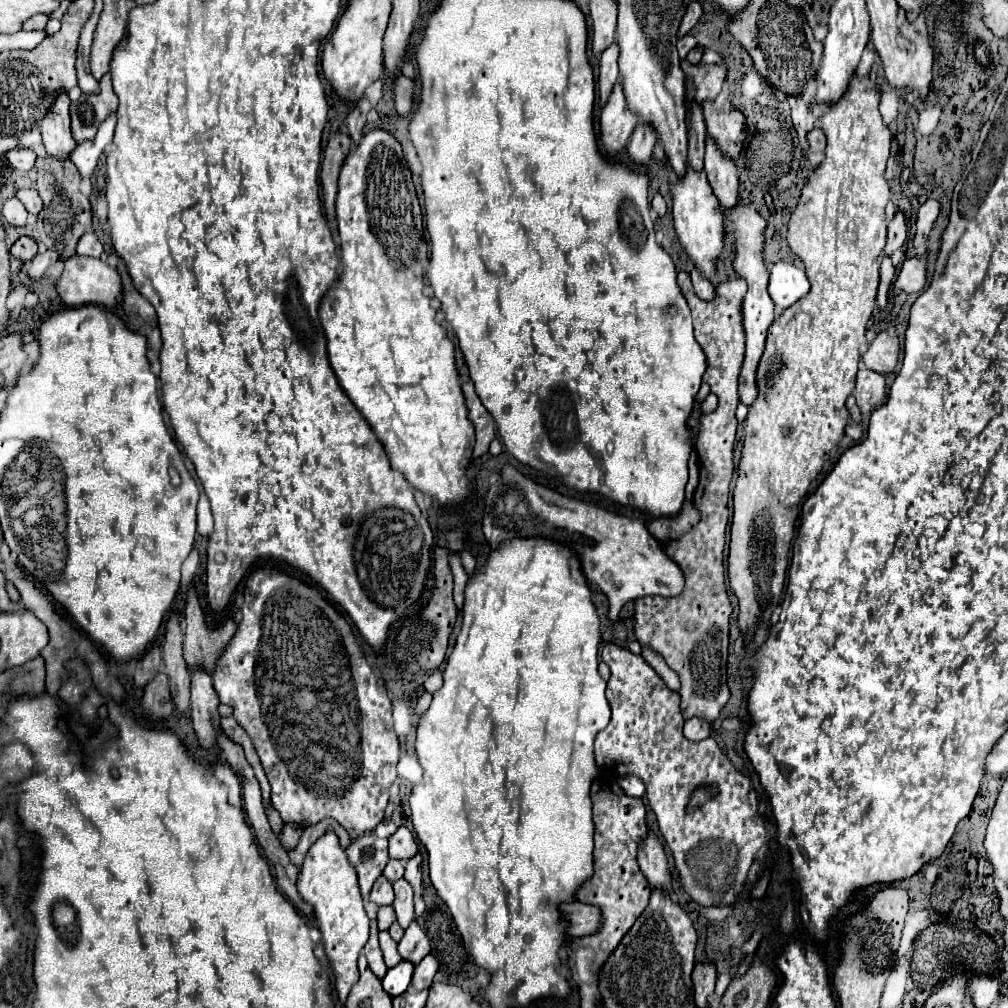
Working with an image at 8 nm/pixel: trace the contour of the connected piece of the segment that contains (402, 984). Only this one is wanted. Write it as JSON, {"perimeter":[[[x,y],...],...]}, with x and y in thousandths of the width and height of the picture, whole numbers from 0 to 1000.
{"perimeter":[[[400,952],[396,954],[394,958],[390,958],[390,962],[384,962],[382,970],[380,970],[380,980],[388,986],[388,988],[396,988],[400,986],[406,976],[408,976],[408,970],[410,970],[410,956]]]}

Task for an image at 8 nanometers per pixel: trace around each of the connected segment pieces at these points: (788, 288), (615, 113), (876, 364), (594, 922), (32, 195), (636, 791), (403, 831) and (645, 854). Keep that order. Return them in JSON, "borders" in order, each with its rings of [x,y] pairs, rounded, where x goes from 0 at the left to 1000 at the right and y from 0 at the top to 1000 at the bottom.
{"borders":[[[[783,260],[767,262],[763,276],[763,294],[767,296],[771,306],[783,306],[793,296],[797,296],[803,290],[803,286],[803,276],[795,264]]],[[[612,81],[594,117],[598,149],[606,155],[620,149],[630,125],[632,125],[632,115],[624,111],[618,95],[618,85],[616,81]]],[[[872,329],[870,335],[862,341],[860,349],[856,351],[856,361],[874,371],[882,371],[888,367],[892,357],[892,337],[882,329]]],[[[568,895],[568,897],[557,897],[557,905],[559,909],[566,915],[563,927],[566,931],[576,931],[576,929],[586,929],[596,921],[596,901],[592,899],[584,899],[584,897],[576,897],[576,895]]],[[[19,188],[19,190],[17,190],[17,196],[25,202],[25,206],[27,206],[31,212],[39,212],[41,206],[43,206],[43,200],[41,200],[37,188]]],[[[616,770],[612,776],[614,776],[614,780],[618,782],[618,786],[622,790],[632,790],[632,792],[638,792],[640,790],[640,780],[630,770],[620,770],[620,772]]],[[[398,819],[388,831],[386,831],[386,849],[388,851],[408,851],[414,847],[414,831],[410,829],[410,825],[404,819]]],[[[644,825],[644,831],[640,833],[640,837],[636,837],[632,855],[634,855],[636,865],[644,873],[646,881],[658,881],[660,885],[664,883],[664,879],[666,879],[666,865],[664,865],[662,849],[660,849],[658,839],[654,837],[654,833],[650,831],[648,825]]]]}

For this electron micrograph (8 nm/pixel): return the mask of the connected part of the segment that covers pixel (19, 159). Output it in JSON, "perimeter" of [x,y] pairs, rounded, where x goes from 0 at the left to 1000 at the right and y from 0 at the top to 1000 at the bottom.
{"perimeter":[[[13,149],[13,151],[7,151],[7,159],[13,167],[25,169],[27,163],[33,163],[37,159],[37,153],[33,149]]]}

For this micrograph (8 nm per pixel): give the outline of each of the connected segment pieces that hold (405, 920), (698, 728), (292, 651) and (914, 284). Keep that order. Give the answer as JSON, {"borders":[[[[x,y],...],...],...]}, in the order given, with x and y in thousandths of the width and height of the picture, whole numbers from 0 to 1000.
{"borders":[[[[394,873],[390,875],[390,883],[392,883],[392,907],[394,907],[394,915],[398,917],[398,921],[404,921],[406,915],[412,911],[412,901],[410,901],[410,881],[404,873]]],[[[688,710],[688,712],[682,712],[682,714],[680,714],[678,726],[680,726],[680,730],[682,730],[684,734],[688,734],[688,736],[699,734],[699,732],[703,730],[703,726],[705,726],[705,718],[703,718],[703,716],[695,716],[691,710]]],[[[259,563],[257,567],[253,567],[255,575],[255,583],[247,583],[245,589],[249,589],[247,601],[241,601],[241,617],[237,619],[231,635],[227,637],[227,641],[223,643],[223,647],[217,653],[215,665],[211,667],[211,681],[217,688],[219,698],[225,698],[231,702],[231,710],[235,714],[235,718],[247,728],[255,750],[265,766],[267,778],[269,778],[269,794],[271,800],[277,804],[281,815],[287,817],[297,817],[297,819],[309,819],[318,815],[320,812],[330,812],[336,817],[340,817],[340,821],[346,825],[346,829],[350,833],[354,833],[356,829],[368,825],[382,810],[382,800],[386,796],[386,780],[392,776],[394,772],[394,752],[396,752],[396,734],[394,728],[390,724],[390,712],[388,712],[388,694],[384,690],[382,685],[378,685],[374,681],[374,673],[368,665],[368,661],[364,659],[354,633],[346,621],[346,617],[342,615],[342,611],[338,611],[338,607],[334,603],[330,603],[314,583],[309,583],[307,579],[289,573],[283,567],[277,567],[273,563]]],[[[920,250],[896,260],[896,268],[886,280],[886,292],[890,294],[894,290],[900,292],[916,290],[918,284],[920,284]]]]}

